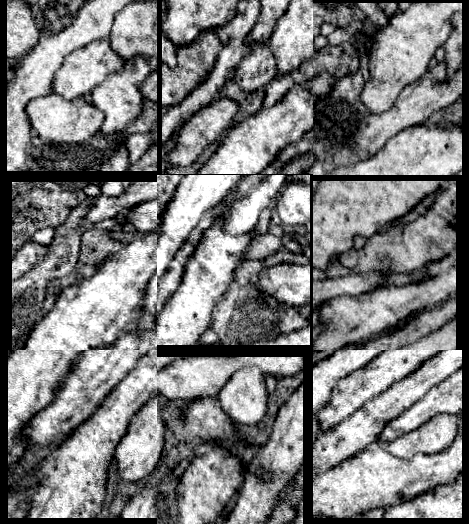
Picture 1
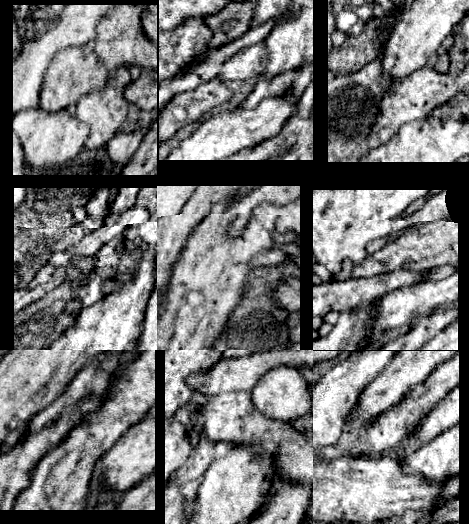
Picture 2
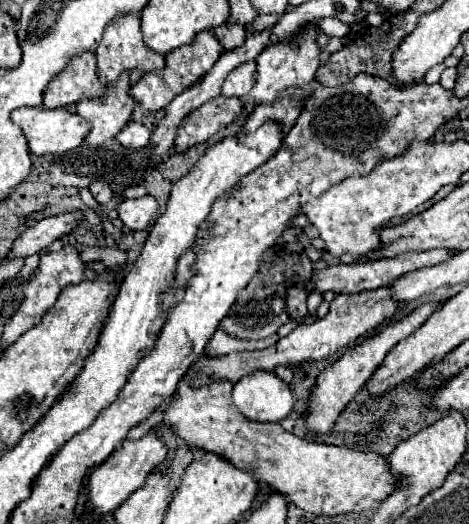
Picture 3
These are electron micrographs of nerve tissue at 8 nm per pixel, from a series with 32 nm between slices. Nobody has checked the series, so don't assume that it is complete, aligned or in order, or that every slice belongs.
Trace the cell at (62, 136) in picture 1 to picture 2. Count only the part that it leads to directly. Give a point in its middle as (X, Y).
(45, 140)

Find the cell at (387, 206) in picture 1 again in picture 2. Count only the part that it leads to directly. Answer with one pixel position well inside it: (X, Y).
(340, 230)

